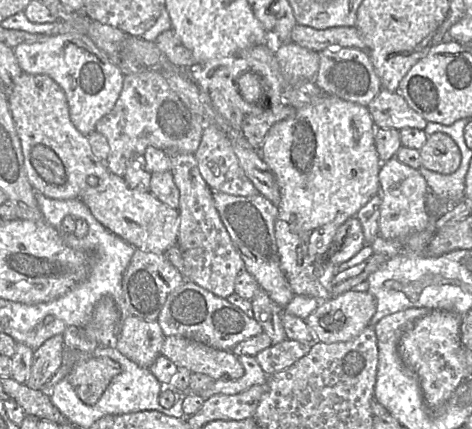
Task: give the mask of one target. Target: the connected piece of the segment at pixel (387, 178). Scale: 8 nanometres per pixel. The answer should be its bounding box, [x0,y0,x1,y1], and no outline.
[378,157,430,240]

